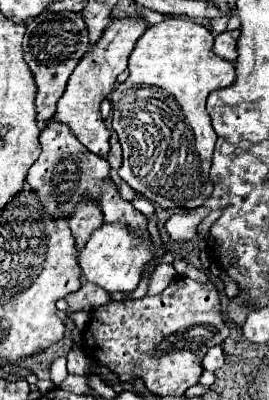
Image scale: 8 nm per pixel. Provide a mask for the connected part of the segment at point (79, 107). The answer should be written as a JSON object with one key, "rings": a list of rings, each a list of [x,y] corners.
{"rings":[[[142,16],[136,18],[116,18],[112,20],[102,38],[96,42],[94,50],[90,48],[86,52],[86,56],[82,58],[82,62],[74,68],[66,92],[64,96],[58,100],[58,112],[56,118],[64,124],[68,124],[72,128],[72,134],[78,136],[78,140],[94,154],[98,156],[106,156],[110,150],[108,138],[110,132],[104,126],[104,118],[100,114],[100,102],[108,96],[108,92],[114,88],[116,84],[116,76],[122,74],[128,66],[128,56],[134,50],[136,40],[144,34],[144,30],[148,28],[148,22]]]}

